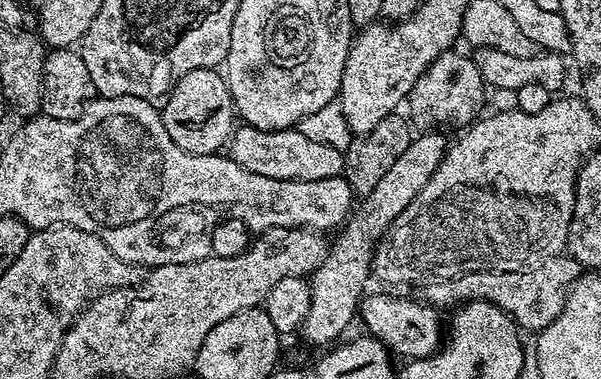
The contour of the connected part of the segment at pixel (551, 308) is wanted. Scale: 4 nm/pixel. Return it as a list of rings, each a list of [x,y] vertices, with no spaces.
[[[562,253],[547,257],[530,267],[524,267],[521,271],[472,271],[450,279],[434,279],[424,284],[425,295],[423,294],[423,299],[424,302],[430,303],[438,309],[444,309],[444,307],[456,309],[464,304],[474,303],[474,301],[487,301],[491,305],[503,309],[503,313],[507,313],[507,317],[511,317],[522,332],[540,333],[547,325],[551,325],[551,321],[555,321],[555,317],[559,317],[569,291],[581,274],[583,274],[581,264],[576,263],[572,255]]]

